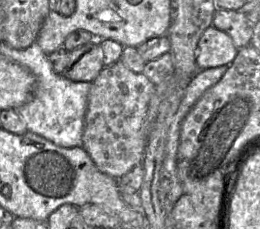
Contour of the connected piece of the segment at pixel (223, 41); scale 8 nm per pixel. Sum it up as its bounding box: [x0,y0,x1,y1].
[195,25,238,70]

